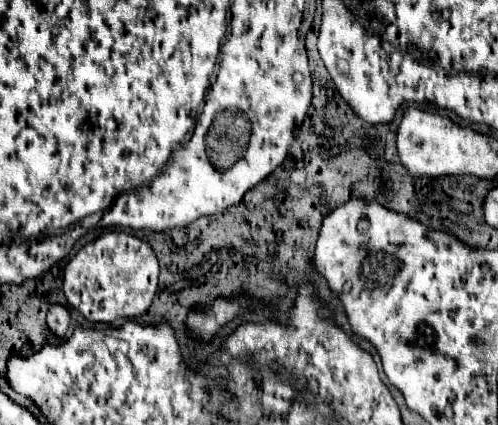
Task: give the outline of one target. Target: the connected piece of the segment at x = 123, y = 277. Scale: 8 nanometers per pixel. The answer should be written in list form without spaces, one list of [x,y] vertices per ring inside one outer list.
[[[107,232],[99,236],[95,242],[83,246],[65,266],[63,272],[63,290],[73,308],[77,308],[87,322],[93,324],[109,324],[127,316],[141,316],[149,310],[155,292],[157,292],[159,264],[151,246],[127,232]]]

